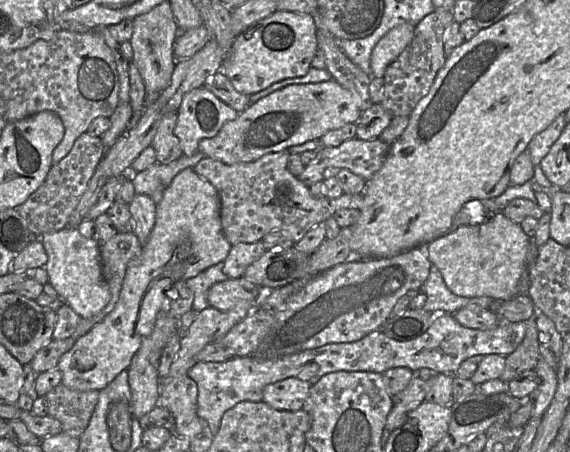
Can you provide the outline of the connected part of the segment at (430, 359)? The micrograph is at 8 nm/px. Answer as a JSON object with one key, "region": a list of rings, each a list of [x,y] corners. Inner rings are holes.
{"region":[[[433,264],[420,290],[427,297],[423,310],[437,315],[422,335],[410,341],[400,342],[386,336],[381,330],[375,330],[355,342],[326,344],[280,359],[259,360],[254,356],[246,356],[232,357],[223,362],[197,362],[188,375],[198,387],[198,415],[207,421],[212,435],[215,436],[227,410],[243,401],[262,402],[265,386],[287,378],[297,378],[313,385],[322,376],[333,372],[362,371],[384,374],[387,370],[398,367],[408,368],[412,372],[428,368],[438,374],[455,375],[460,364],[468,358],[489,354],[506,357],[524,339],[525,322],[501,322],[491,330],[471,329],[459,324],[453,316],[456,311],[468,305],[488,309],[495,300],[487,296],[462,297],[452,293]]]}

